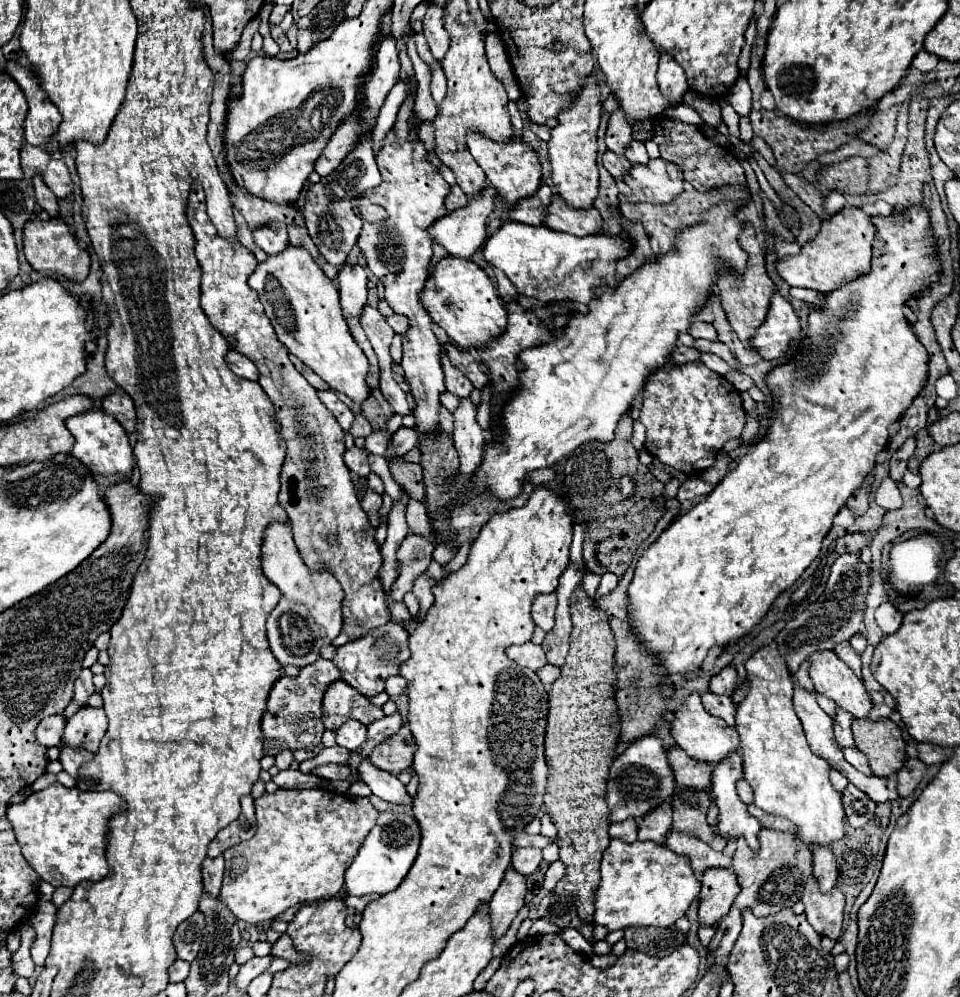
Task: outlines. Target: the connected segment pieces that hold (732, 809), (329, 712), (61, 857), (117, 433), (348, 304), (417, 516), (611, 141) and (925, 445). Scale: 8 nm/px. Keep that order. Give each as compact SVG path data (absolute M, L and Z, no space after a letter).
M738 751L730 753L724 761L714 767L712 773L712 793L716 797L716 805L720 809L720 835L730 837L746 837L748 845L756 851L758 849L758 831L762 829L758 819L748 813L748 807L740 801L736 793L736 781L744 775L742 757Z
M342 679L334 681L326 689L324 707L322 707L322 721L324 721L326 729L336 731L348 719L356 719L356 721L368 725L382 717L384 717L384 713L380 707L374 707L368 697L356 693Z
M54 783L42 791L32 793L24 803L10 805L6 817L22 847L28 865L54 887L76 887L80 881L100 881L108 873L104 849L108 819L116 809L124 807L120 797L112 791L84 793L78 787L66 789Z
M96 407L96 409L68 417L66 427L76 439L72 455L76 455L92 471L98 485L108 487L108 485L114 485L116 481L128 479L132 475L132 465L134 465L132 447L128 443L128 435L124 431L124 427L118 425L116 417L104 413L100 407Z
M342 265L338 275L338 289L342 299L342 313L346 317L346 323L350 327L350 333L358 347L366 353L370 361L370 373L368 373L368 387L376 389L380 383L380 365L376 359L376 353L360 325L360 315L366 307L366 271L360 265Z
M410 499L408 511L406 511L406 519L408 519L408 525L410 525L410 531L412 531L412 533L422 533L422 535L426 535L432 543L436 543L434 533L432 533L432 529L430 529L430 519L428 519L428 513L426 513L424 503Z
M616 109L610 115L608 131L606 131L606 147L618 155L624 155L628 143L632 141L632 125L622 109Z
M920 429L920 433L916 433L916 453L908 461L908 469L912 473L918 473L920 463L926 459L926 455L930 455L934 451L938 451L938 445L930 439L928 429Z

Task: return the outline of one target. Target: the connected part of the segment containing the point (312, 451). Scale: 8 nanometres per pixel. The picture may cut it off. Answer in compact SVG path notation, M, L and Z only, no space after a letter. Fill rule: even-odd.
M200 183L192 185L188 209L188 223L196 237L196 257L202 267L202 311L210 323L228 339L234 351L248 357L258 369L258 383L266 395L274 401L276 417L282 425L282 437L288 447L280 471L280 505L288 513L292 523L294 541L310 569L328 567L338 577L346 597L342 605L344 627L334 647L356 641L368 631L390 621L386 607L386 595L378 581L378 569L382 567L380 549L374 541L374 529L356 497L350 471L342 459L344 429L338 425L332 413L324 407L318 391L296 371L288 351L276 339L272 323L264 315L264 307L252 289L248 289L248 277L256 269L258 261L250 249L242 243L226 241L218 235L210 217L206 215L206 201Z

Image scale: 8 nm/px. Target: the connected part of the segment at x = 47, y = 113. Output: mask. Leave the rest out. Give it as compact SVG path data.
M8 63L8 73L16 79L20 89L26 95L26 101L30 105L28 117L24 121L26 141L34 147L44 149L48 155L54 155L60 147L54 139L58 125L62 123L62 115L56 109L56 105L48 99L48 95L42 91L40 85L36 85L36 79L28 69L24 69L18 63Z

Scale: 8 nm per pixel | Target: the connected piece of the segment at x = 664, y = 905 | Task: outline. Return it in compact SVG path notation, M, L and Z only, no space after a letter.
M612 839L602 855L600 875L602 881L594 899L594 921L610 931L636 925L670 927L684 917L700 893L700 879L692 873L690 859L654 841L626 843Z

